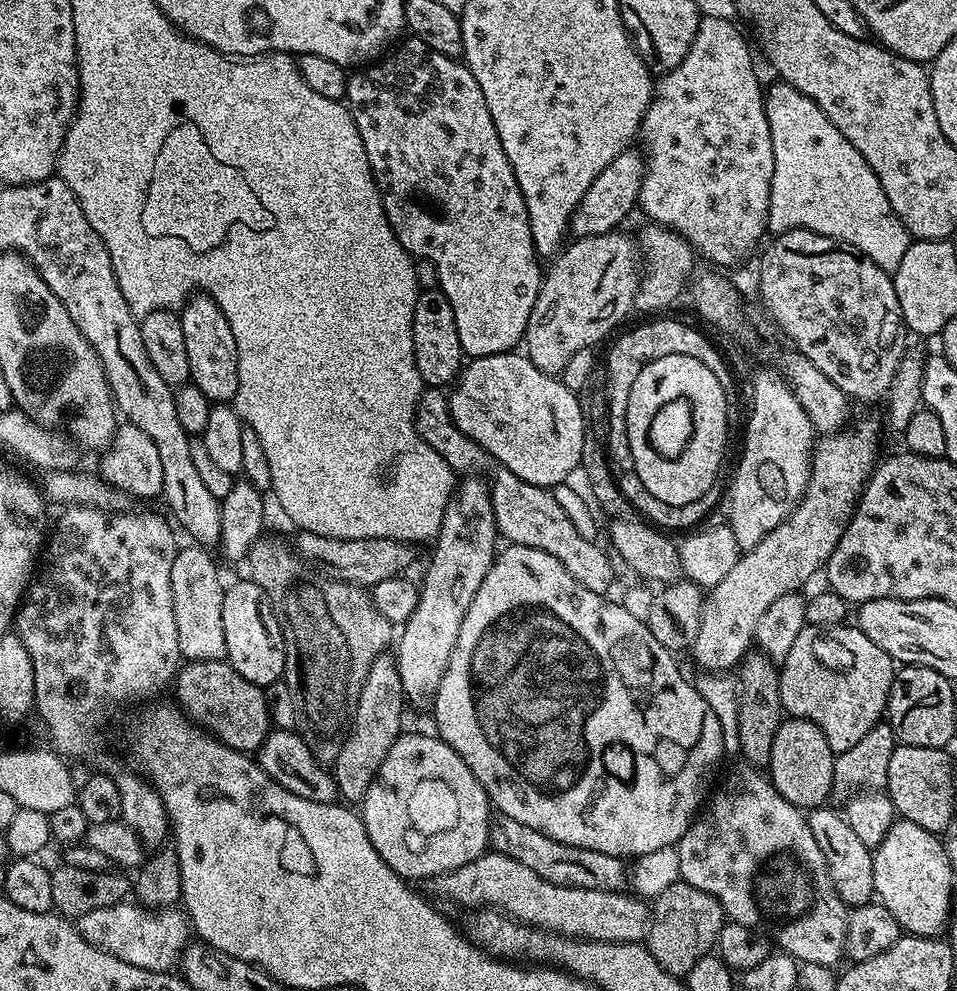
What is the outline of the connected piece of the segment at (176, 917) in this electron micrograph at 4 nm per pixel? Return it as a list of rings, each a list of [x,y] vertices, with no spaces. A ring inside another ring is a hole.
[[[125,902],[103,910],[90,910],[90,914],[75,917],[74,923],[78,934],[90,946],[151,972],[172,972],[190,943],[190,921],[179,907],[149,910],[139,902]]]

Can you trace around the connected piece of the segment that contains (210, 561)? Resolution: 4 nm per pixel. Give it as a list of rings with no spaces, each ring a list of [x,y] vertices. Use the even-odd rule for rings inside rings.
[[[181,547],[174,558],[174,566],[170,566],[170,590],[174,598],[174,623],[178,626],[178,650],[185,661],[224,660],[228,655],[226,634],[222,631],[222,602],[226,584],[220,581],[220,572],[216,569],[217,557],[212,557],[207,547],[191,547]]]

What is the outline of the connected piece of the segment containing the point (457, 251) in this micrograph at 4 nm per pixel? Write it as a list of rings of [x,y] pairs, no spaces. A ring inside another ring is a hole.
[[[408,38],[408,41],[393,56],[386,56],[379,62],[369,63],[349,75],[346,97],[348,112],[358,126],[358,134],[362,134],[362,146],[366,146],[372,173],[379,187],[380,196],[384,199],[386,218],[390,222],[398,242],[402,242],[406,251],[434,262],[440,279],[439,291],[446,294],[446,298],[454,310],[454,326],[458,326],[458,342],[461,353],[465,357],[475,358],[511,352],[523,341],[524,331],[530,322],[530,310],[534,310],[534,302],[538,298],[542,279],[542,260],[536,255],[536,247],[530,234],[526,202],[522,198],[522,190],[514,178],[514,170],[502,150],[502,142],[498,138],[494,118],[490,118],[490,110],[486,110],[486,98],[482,98],[482,90],[478,86],[478,82],[474,82],[474,74],[470,74],[467,64],[446,54],[438,54],[438,50],[426,46],[426,42]]]

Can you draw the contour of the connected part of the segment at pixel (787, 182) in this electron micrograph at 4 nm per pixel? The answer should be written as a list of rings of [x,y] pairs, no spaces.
[[[783,82],[767,85],[764,109],[774,150],[774,178],[770,182],[768,232],[779,234],[805,228],[854,246],[883,272],[894,274],[902,254],[913,243],[906,226],[894,214],[882,182],[866,158],[822,114],[806,94]]]

